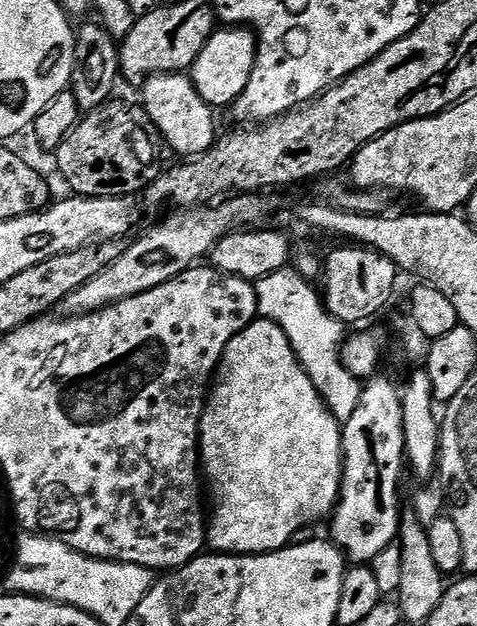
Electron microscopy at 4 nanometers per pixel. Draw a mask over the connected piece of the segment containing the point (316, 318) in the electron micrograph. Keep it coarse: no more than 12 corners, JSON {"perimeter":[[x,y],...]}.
{"perimeter":[[257,280],[258,313],[285,333],[339,424],[363,384],[342,360],[344,325],[315,284]]}

